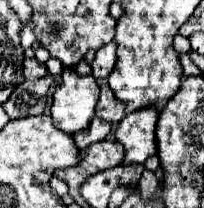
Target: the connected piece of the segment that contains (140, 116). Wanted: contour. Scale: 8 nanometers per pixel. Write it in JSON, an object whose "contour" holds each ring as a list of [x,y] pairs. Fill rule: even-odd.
{"contour":[[[135,111],[117,125],[115,139],[125,147],[123,165],[145,163],[147,157],[157,153],[155,123],[157,115],[151,115],[151,111]]]}

